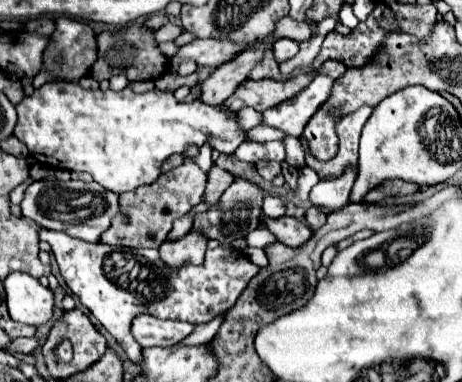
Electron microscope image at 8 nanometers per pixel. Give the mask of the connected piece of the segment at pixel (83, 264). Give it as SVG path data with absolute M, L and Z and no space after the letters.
M42 227L38 231L38 235L40 235L40 241L50 243L52 253L60 267L60 275L66 281L66 285L72 289L72 293L118 339L118 343L126 351L126 355L136 363L140 363L142 355L140 355L140 345L130 335L132 317L136 317L138 313L150 313L160 319L178 319L178 321L186 321L186 323L208 323L214 317L218 317L220 313L224 313L226 309L230 309L236 303L238 295L248 285L248 281L260 271L260 267L254 265L242 251L232 249L232 247L226 247L226 249L216 247L216 249L206 251L206 261L198 267L184 265L180 269L170 269L170 267L162 265L156 249L118 249L118 247L102 245L102 243L86 243L86 241L72 239L66 233L54 233L54 231L42 229Z

